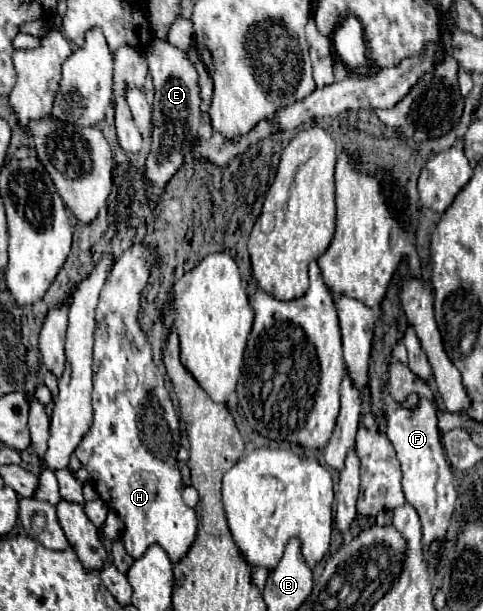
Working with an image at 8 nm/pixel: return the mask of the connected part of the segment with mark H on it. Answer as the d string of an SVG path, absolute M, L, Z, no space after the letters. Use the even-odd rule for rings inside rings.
M132 246L120 260L116 260L100 292L96 314L104 316L108 362L94 372L94 424L74 454L88 470L98 496L104 504L108 504L108 508L118 512L124 522L122 542L126 552L132 558L140 558L148 546L158 544L166 550L172 562L178 562L196 540L198 518L196 512L182 500L184 486L176 466L176 452L180 446L178 416L168 390L164 388L162 374L152 362L150 344L136 320L152 262L154 254L150 254L146 246ZM128 328L142 334L142 358L136 354L136 344L126 334ZM128 370L134 370L138 376L134 390L128 390L124 384Z

